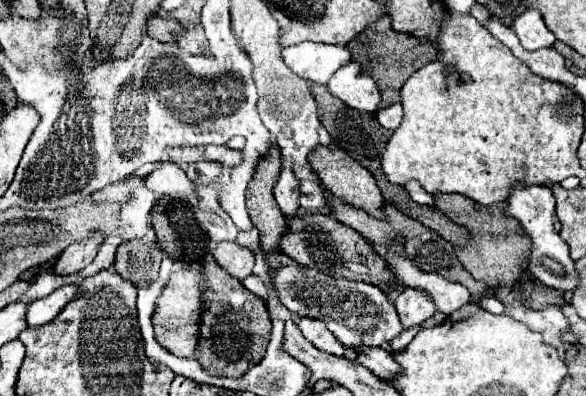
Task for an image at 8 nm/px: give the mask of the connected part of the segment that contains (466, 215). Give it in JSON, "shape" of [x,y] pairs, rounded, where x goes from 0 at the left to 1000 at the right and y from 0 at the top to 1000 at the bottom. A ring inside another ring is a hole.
{"shape":[[[741,487],[741,508],[744,508],[744,528],[751,538],[758,538],[765,553],[771,553],[778,568],[792,573],[805,593],[805,614],[799,614],[792,624],[792,634],[788,634],[788,624],[775,624],[778,649],[805,689],[805,699],[812,710],[829,715],[833,750],[843,745],[850,735],[850,725],[870,720],[891,694],[891,684],[901,664],[901,649],[904,649],[908,609],[894,593],[884,558],[863,548],[863,538],[860,538],[863,513],[823,523],[812,508],[785,492],[785,487],[765,487],[765,492]]]}

